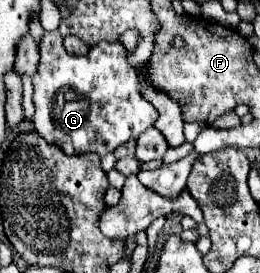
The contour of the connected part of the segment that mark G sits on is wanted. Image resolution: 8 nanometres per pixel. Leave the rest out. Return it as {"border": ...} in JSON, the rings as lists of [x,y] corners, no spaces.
{"border":[[[46,31],[40,41],[40,63],[36,75],[32,77],[32,83],[36,107],[36,113],[32,117],[34,129],[40,137],[58,145],[66,155],[112,153],[118,145],[124,145],[128,139],[138,139],[138,135],[152,127],[158,117],[154,105],[144,101],[138,93],[136,73],[130,69],[130,65],[126,65],[126,51],[120,43],[100,41],[90,49],[88,55],[76,57],[66,53],[66,49],[62,47],[62,35],[58,31]]]}

